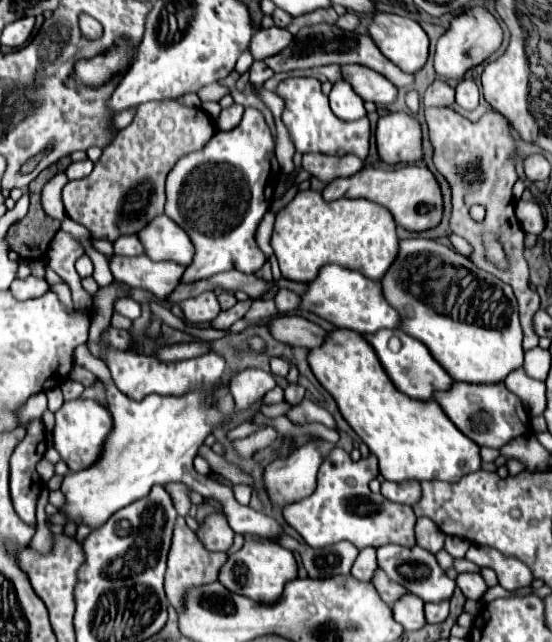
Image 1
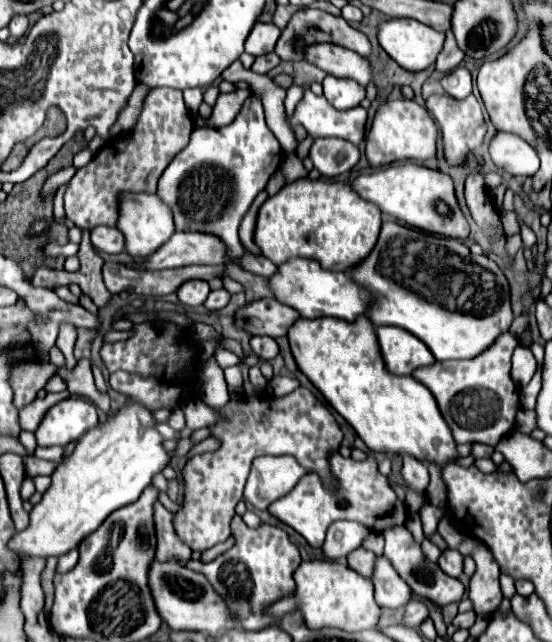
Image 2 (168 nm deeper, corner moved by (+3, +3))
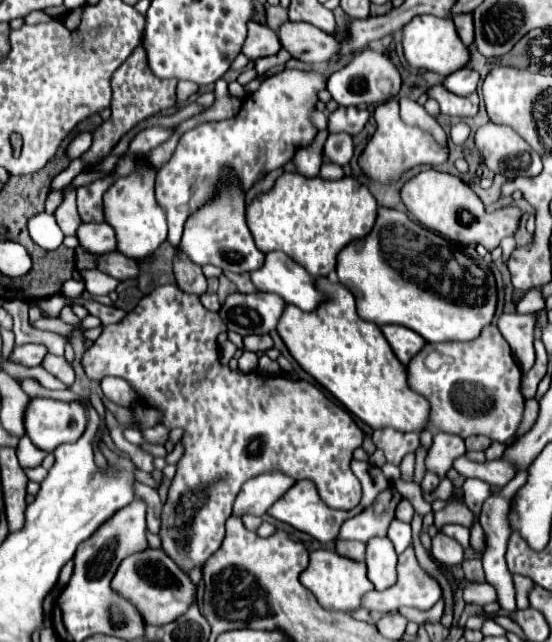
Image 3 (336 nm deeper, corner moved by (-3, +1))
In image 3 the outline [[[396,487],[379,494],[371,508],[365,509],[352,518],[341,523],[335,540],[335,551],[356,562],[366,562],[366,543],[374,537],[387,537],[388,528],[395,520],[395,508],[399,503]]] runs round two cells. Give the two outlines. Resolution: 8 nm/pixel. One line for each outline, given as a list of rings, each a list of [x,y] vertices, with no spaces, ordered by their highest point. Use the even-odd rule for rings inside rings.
[[[396,487],[379,494],[371,508],[365,509],[352,518],[341,523],[337,541],[369,542],[374,537],[387,537],[388,528],[395,520],[395,508],[399,503]]]
[[[335,540],[335,551],[339,556],[344,556],[356,562],[366,562],[366,543],[359,541],[337,541]]]

